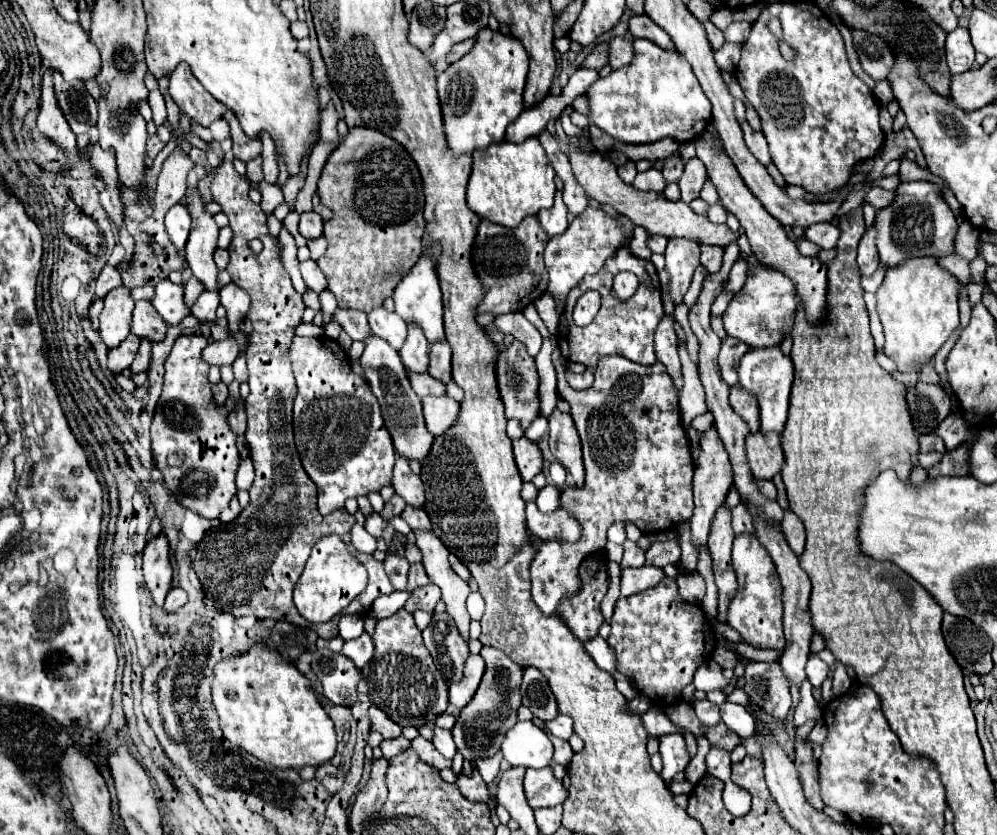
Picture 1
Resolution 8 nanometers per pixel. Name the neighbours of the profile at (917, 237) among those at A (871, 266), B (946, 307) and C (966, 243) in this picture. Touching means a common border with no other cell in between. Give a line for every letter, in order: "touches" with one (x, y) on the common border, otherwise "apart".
A: touches (875, 244)
B: touches (910, 259)
C: touches (955, 236)

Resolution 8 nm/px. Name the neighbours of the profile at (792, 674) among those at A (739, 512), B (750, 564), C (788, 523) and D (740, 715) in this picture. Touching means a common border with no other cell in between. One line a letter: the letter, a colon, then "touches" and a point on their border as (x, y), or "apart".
A: touches (751, 516)
B: touches (779, 581)
C: touches (787, 541)
D: apart

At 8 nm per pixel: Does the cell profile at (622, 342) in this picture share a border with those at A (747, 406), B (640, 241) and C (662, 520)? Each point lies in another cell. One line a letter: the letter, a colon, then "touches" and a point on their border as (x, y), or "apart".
A: apart
B: touches (636, 255)
C: touches (624, 358)

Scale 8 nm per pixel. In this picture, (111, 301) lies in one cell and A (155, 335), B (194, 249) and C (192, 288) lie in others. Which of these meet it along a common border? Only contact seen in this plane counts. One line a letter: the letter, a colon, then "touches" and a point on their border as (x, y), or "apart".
A: touches (131, 317)
B: apart
C: apart

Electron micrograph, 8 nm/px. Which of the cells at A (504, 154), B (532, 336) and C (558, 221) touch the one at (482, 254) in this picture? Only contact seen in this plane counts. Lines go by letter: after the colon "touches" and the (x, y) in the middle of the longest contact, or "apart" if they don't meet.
A: touches (504, 225)
B: touches (509, 312)
C: touches (542, 227)

